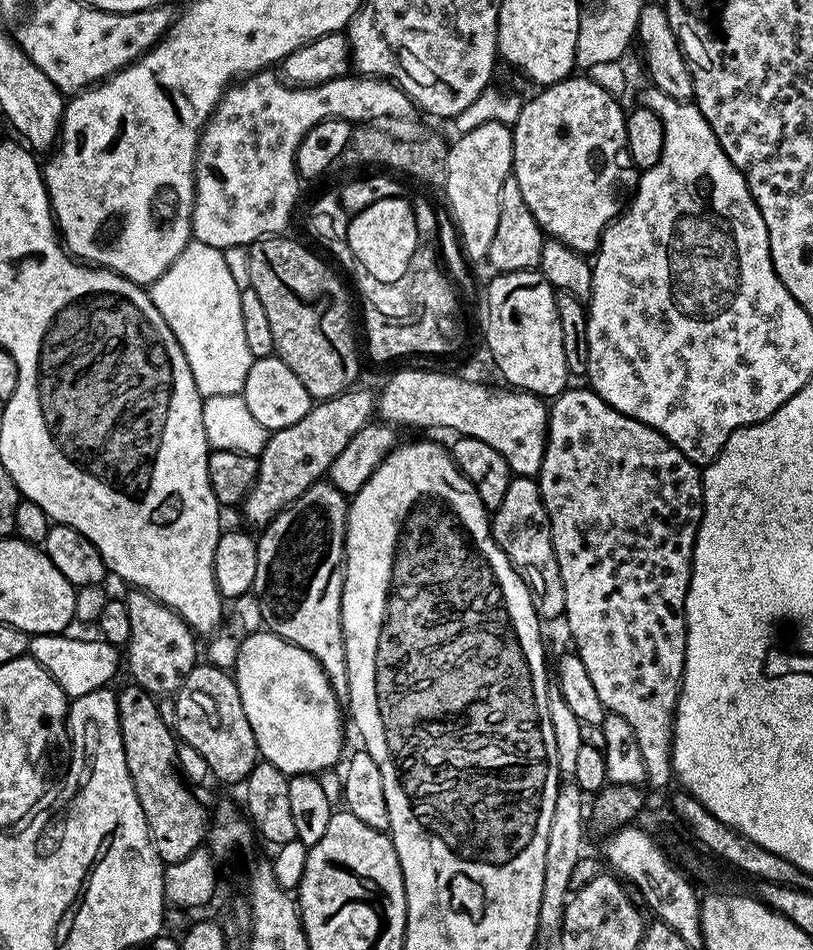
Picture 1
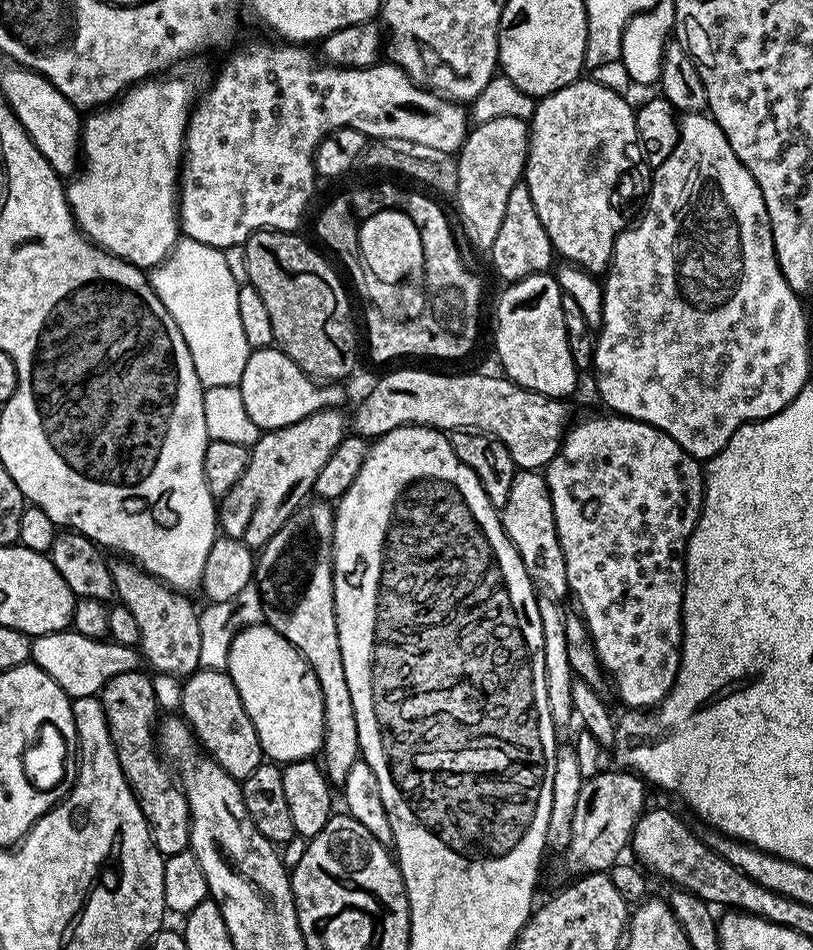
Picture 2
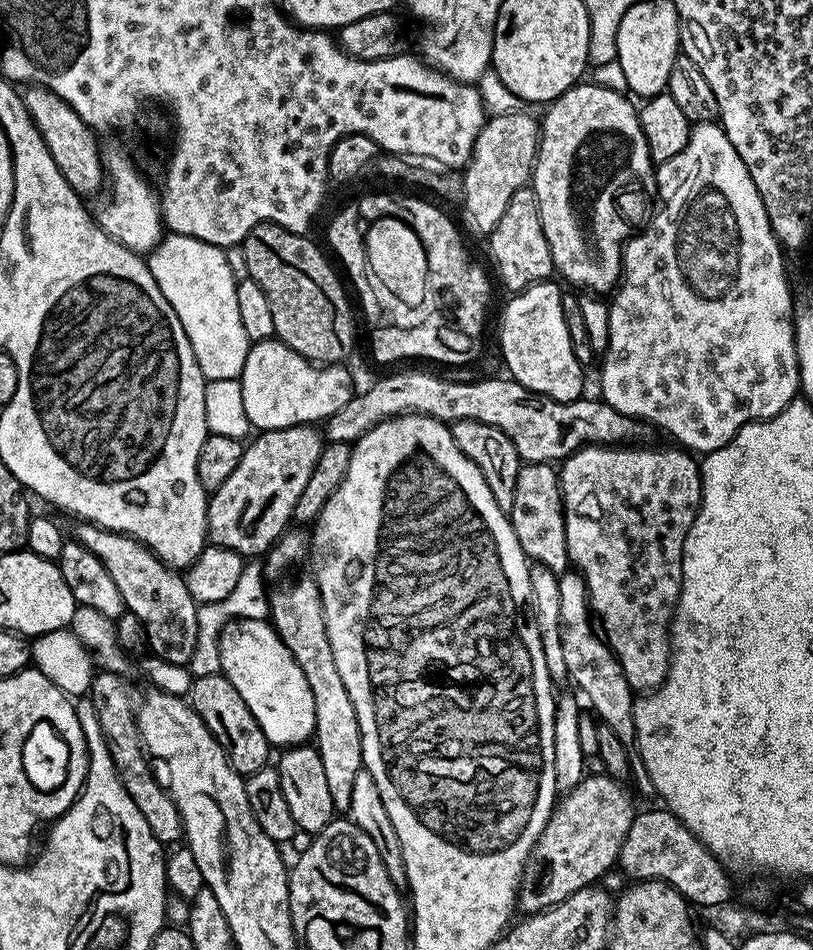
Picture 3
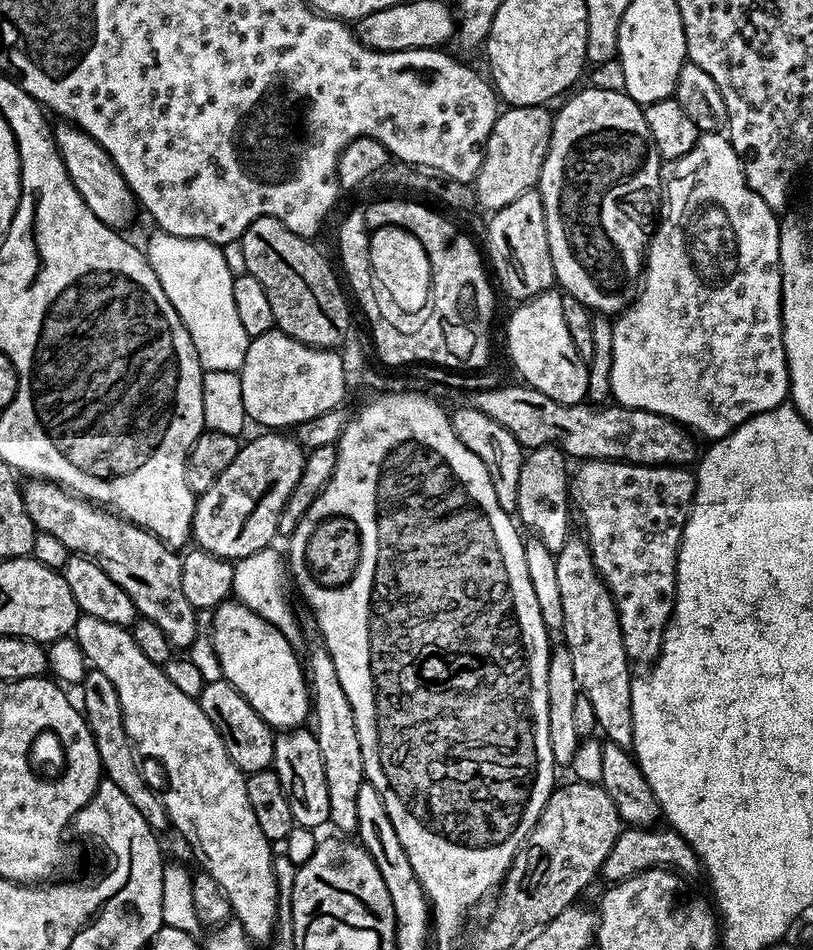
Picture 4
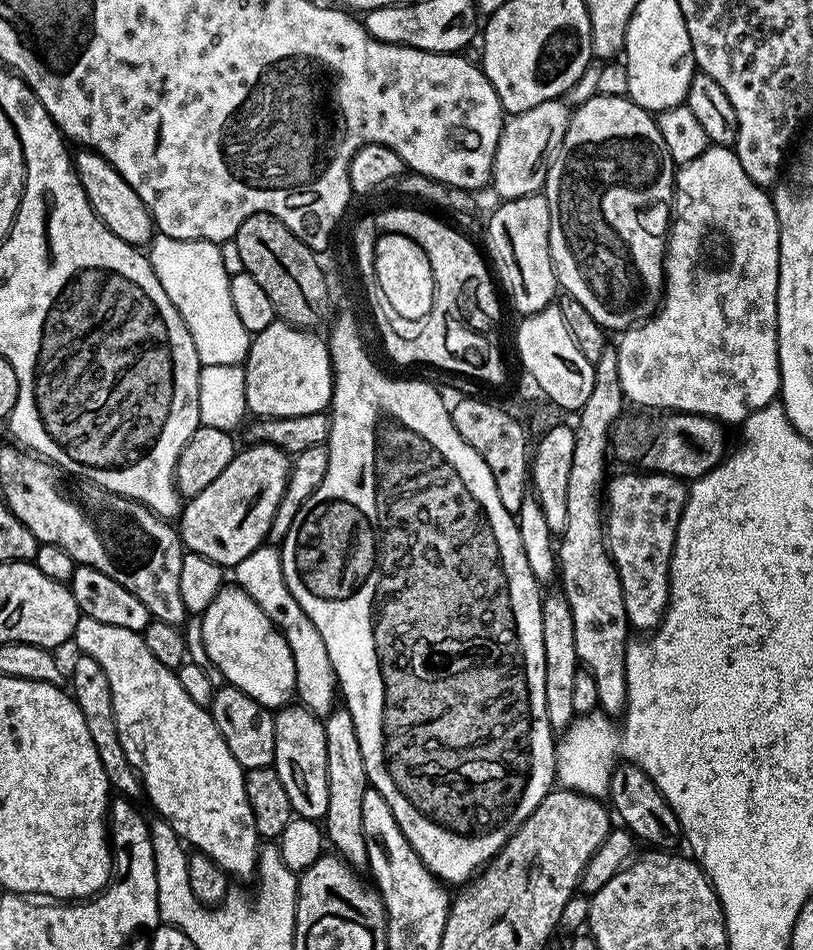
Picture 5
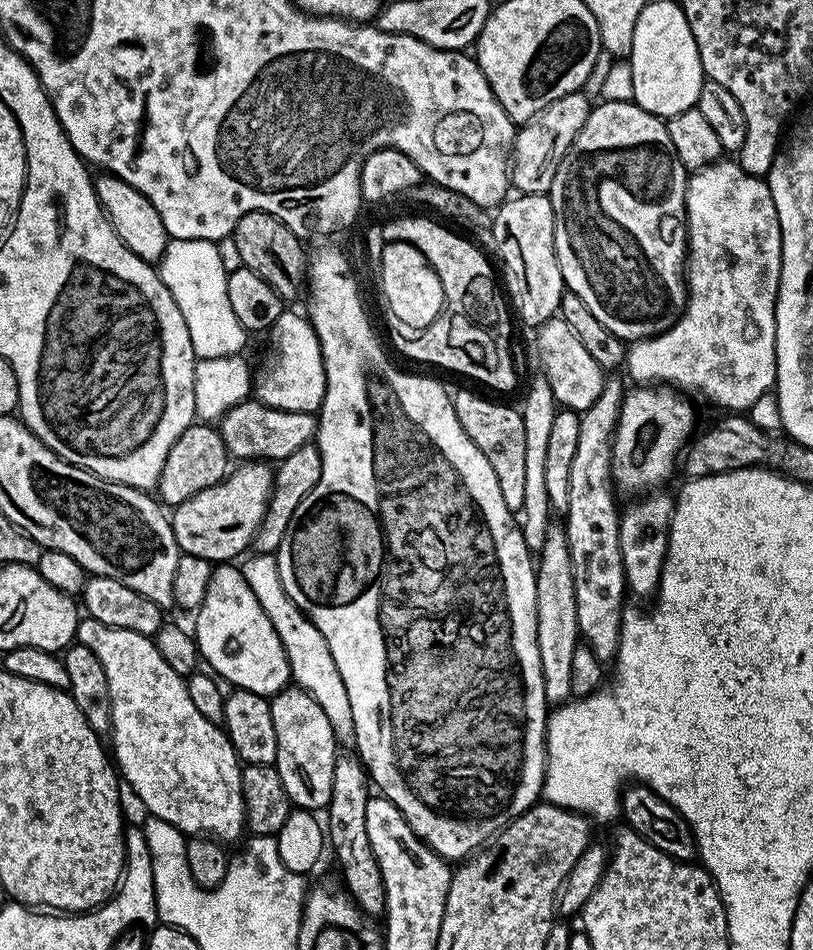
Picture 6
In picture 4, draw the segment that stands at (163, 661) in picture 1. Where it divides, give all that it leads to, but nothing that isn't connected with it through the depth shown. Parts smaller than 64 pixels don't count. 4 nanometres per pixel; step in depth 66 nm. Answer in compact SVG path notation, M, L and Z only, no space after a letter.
M32 478L27 483L28 485L25 483L22 488L24 505L28 516L39 531L54 534L54 538L58 538L58 542L62 542L62 546L66 546L69 553L86 556L89 560L100 564L102 570L106 570L106 574L110 574L110 578L114 578L114 582L118 582L118 586L122 586L122 590L126 590L126 594L130 594L137 613L143 619L158 622L162 634L166 634L173 649L187 650L197 643L196 616L198 616L198 612L197 609L190 606L185 592L182 591L181 557L173 549L169 548L167 544L163 544L152 532L147 532L144 528L125 520L123 516L92 503L91 500L69 492L68 489L52 483L51 480Z

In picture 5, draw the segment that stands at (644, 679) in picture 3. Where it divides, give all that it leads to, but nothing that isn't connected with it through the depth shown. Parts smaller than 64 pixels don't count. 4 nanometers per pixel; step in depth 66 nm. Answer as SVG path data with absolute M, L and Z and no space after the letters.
M624 470L621 476L607 481L604 540L622 582L629 625L635 631L637 628L644 632L640 634L651 633L664 621L670 590L670 558L684 503L688 501L688 490L689 485L676 476L647 470Z

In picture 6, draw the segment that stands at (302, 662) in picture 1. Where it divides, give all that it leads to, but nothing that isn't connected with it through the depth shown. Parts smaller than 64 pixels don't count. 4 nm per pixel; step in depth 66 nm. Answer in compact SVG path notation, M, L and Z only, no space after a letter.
M220 562L213 567L206 598L202 598L202 606L195 609L194 616L200 659L213 668L208 667L221 681L229 680L233 689L245 688L269 698L289 687L292 668L282 638L278 638L274 622L266 618L262 602L258 602L254 590L250 590L250 582L246 582L243 571L235 563Z

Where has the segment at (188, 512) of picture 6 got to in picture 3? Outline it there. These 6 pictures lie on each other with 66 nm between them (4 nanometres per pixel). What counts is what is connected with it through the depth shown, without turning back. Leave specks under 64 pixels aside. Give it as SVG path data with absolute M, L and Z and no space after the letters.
M295 424L293 428L264 430L257 436L260 437L258 437L252 445L249 443L247 447L245 447L242 458L234 470L234 474L230 474L230 478L226 478L226 482L222 482L222 486L218 486L218 490L211 493L208 498L208 540L211 541L215 547L229 548L230 550L239 552L240 555L245 558L256 558L256 555L259 557L261 554L267 553L268 549L284 535L286 529L293 523L292 515L294 514L294 506L298 506L298 498L302 498L302 490L306 490L306 482L310 482L310 474L314 474L316 463L321 454L323 454L325 446L325 441L322 439L321 433L317 431L315 427L306 424Z

